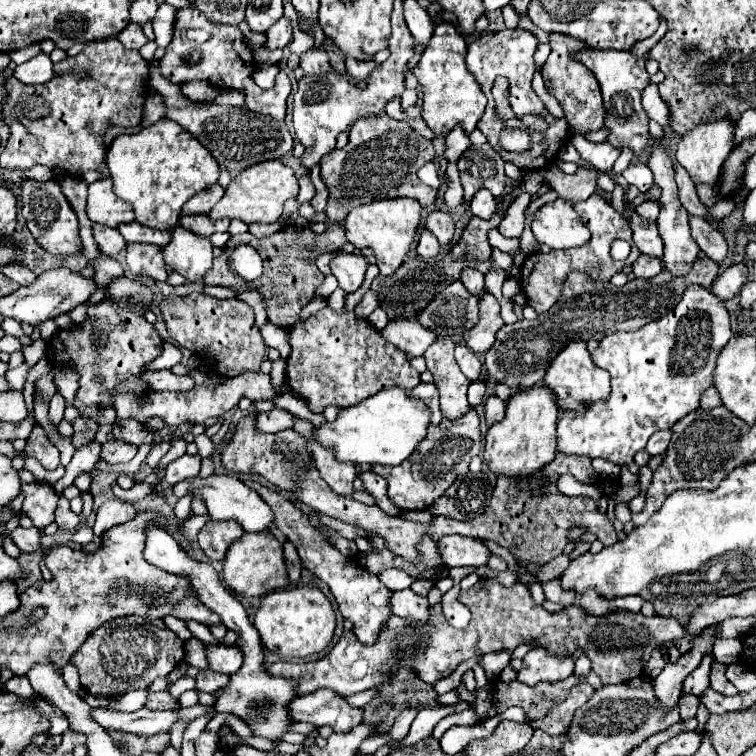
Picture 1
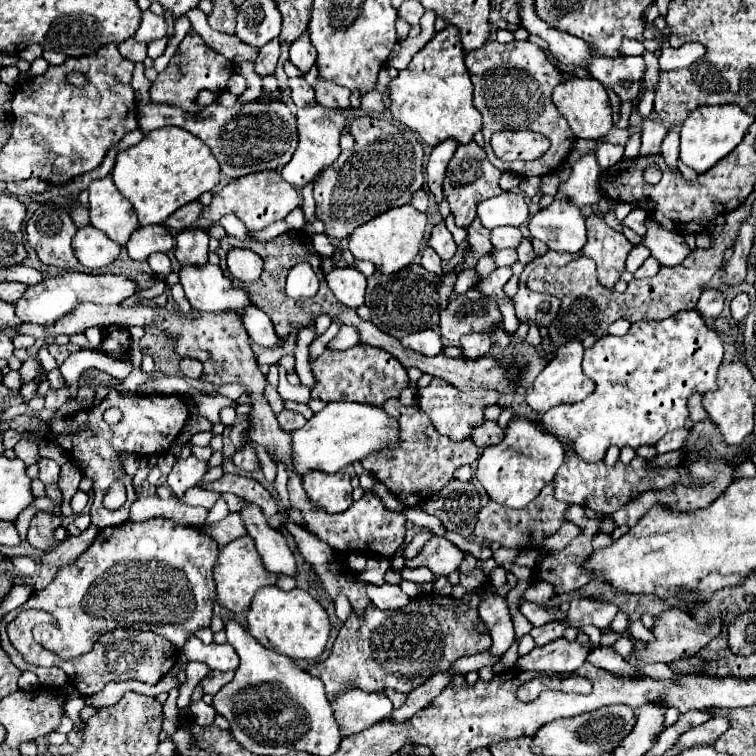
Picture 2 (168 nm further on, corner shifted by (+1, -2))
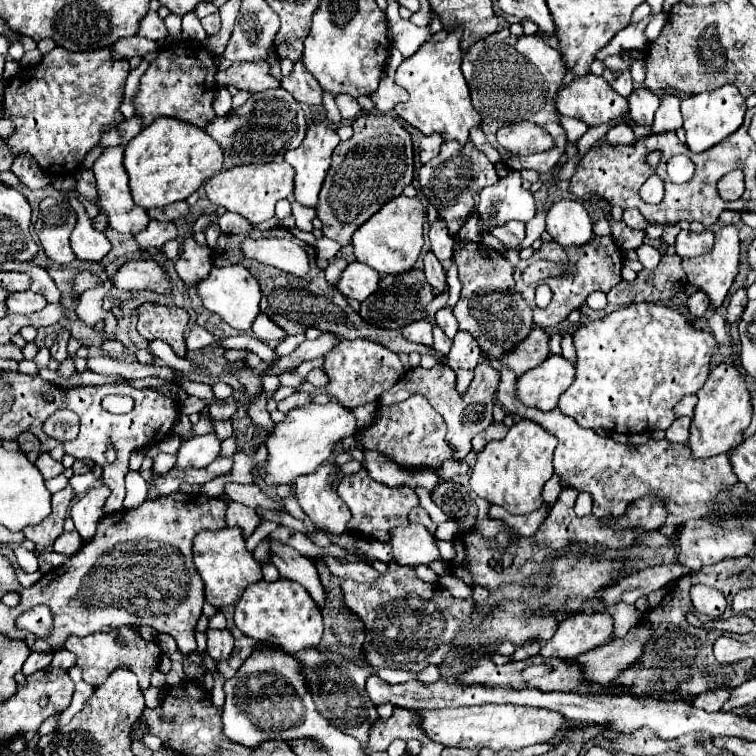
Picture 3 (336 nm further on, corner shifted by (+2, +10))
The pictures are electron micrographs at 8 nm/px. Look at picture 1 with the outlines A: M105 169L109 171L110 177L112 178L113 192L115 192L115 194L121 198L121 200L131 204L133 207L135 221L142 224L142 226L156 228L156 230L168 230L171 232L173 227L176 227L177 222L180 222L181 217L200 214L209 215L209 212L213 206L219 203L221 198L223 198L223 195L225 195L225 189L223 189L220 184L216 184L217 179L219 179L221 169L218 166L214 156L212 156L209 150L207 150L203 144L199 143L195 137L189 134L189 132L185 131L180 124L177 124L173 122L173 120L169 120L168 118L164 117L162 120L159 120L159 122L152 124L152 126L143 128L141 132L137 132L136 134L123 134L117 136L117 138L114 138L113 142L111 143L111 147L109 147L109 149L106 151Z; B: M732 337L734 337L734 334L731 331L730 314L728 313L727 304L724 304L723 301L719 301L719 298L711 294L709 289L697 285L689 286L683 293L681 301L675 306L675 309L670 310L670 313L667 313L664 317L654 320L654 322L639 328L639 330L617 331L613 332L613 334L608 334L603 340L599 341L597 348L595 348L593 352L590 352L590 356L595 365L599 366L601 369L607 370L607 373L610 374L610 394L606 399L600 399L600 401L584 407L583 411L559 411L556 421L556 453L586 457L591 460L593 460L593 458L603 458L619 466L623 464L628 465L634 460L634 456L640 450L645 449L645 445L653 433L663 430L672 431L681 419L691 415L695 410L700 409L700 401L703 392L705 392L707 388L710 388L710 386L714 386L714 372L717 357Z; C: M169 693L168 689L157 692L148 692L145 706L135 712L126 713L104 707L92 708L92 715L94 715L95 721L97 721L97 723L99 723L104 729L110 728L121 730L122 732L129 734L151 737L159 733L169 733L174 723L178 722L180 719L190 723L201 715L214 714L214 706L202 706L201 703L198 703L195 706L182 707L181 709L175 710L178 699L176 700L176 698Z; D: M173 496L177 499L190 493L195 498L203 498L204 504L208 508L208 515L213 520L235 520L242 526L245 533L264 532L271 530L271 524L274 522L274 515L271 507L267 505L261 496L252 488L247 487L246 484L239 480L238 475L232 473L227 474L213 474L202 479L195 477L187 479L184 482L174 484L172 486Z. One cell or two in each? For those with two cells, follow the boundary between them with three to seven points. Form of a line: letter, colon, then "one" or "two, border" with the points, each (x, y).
A: two, border (215, 182), (213, 185), (195, 193), (181, 207), (180, 214), (182, 216)
B: one
C: two, border (143, 707), (154, 710), (174, 709)
D: one

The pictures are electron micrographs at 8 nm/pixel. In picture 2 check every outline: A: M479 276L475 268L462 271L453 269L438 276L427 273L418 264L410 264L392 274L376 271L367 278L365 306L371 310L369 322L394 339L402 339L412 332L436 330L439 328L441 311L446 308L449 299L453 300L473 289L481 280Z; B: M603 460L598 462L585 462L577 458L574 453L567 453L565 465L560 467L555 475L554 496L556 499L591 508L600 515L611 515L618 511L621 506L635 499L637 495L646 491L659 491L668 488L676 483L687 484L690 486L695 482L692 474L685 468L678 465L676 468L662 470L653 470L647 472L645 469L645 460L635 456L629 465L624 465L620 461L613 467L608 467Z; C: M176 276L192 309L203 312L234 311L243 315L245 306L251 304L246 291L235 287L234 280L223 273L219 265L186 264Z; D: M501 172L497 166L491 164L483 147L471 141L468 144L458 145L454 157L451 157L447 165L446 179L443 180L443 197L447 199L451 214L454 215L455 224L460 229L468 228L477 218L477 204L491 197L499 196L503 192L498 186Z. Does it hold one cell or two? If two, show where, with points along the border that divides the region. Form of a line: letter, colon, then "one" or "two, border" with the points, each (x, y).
A: two, border (458, 271), (452, 291), (449, 294), (450, 298)
B: one
C: one
D: one

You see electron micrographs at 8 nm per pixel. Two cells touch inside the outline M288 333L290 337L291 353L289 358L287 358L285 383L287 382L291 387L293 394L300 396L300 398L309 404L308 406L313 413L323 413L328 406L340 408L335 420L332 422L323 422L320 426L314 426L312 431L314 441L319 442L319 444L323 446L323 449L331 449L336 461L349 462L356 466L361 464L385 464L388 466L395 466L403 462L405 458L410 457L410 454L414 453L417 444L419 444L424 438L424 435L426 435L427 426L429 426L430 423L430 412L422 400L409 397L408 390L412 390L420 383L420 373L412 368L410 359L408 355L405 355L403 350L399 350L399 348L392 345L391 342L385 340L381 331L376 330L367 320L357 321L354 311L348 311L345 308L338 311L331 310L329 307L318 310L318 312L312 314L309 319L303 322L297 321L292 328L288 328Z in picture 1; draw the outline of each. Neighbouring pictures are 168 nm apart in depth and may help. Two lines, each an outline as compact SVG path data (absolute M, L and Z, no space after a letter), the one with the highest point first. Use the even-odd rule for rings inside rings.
M326 307L312 314L303 322L297 321L288 328L291 353L287 358L285 383L291 387L293 394L300 396L313 413L323 413L326 407L347 408L378 394L380 390L398 389L412 390L420 383L420 373L410 364L408 355L383 338L381 331L376 330L367 320L355 318L354 311L341 309L338 311Z
M392 387L359 404L339 409L335 420L314 426L312 437L323 449L331 449L338 462L395 466L414 453L429 423L430 412L422 400L409 397L408 390Z

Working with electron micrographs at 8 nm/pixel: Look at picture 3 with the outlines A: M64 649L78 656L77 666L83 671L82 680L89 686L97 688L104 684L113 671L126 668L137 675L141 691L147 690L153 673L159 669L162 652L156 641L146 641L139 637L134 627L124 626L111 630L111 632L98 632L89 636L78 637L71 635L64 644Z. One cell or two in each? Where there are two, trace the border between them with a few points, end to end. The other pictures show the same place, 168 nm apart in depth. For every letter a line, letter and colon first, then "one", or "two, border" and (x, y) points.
A: one

